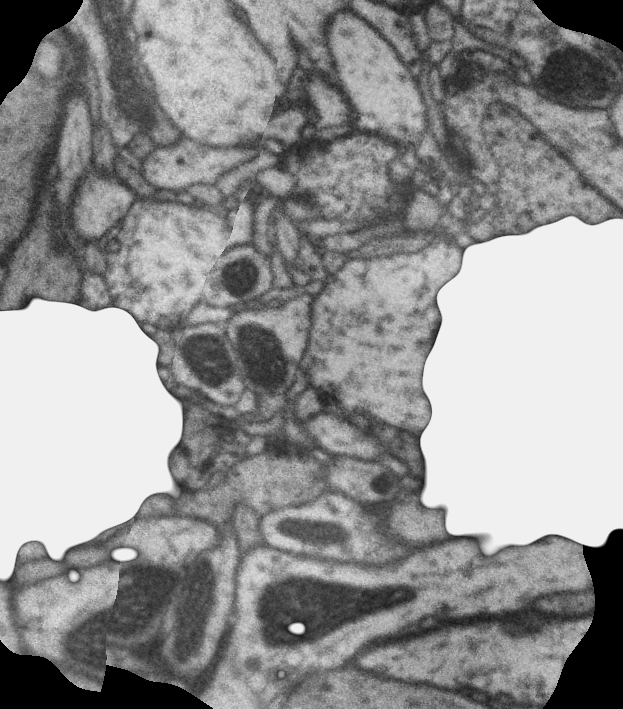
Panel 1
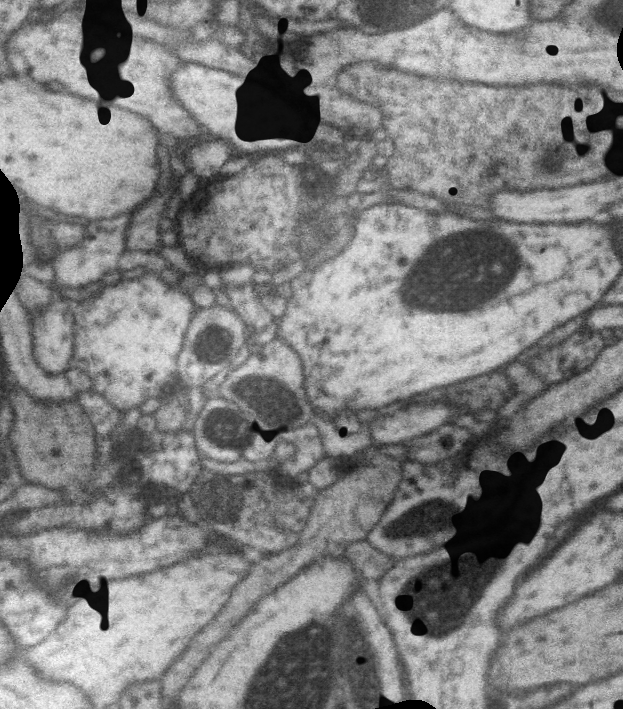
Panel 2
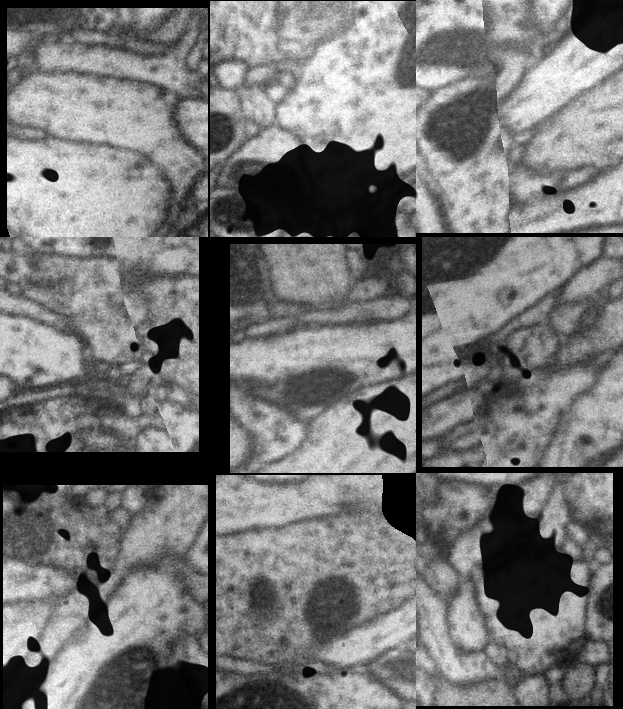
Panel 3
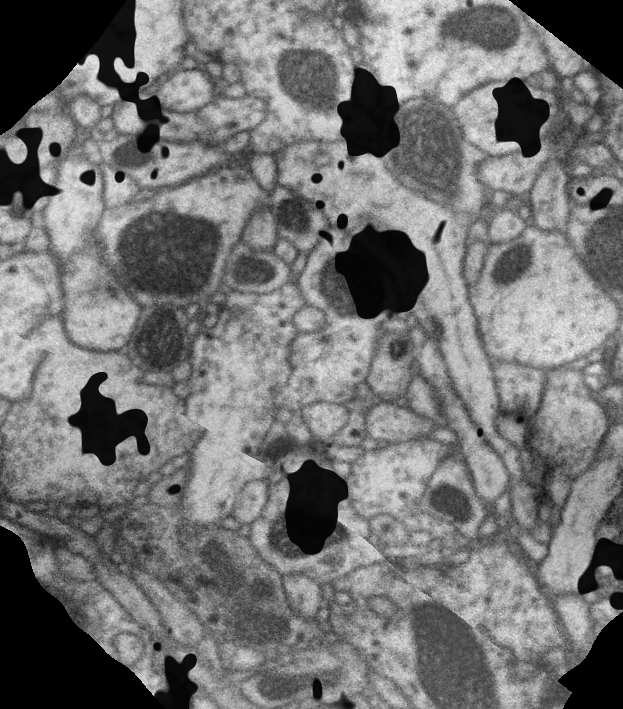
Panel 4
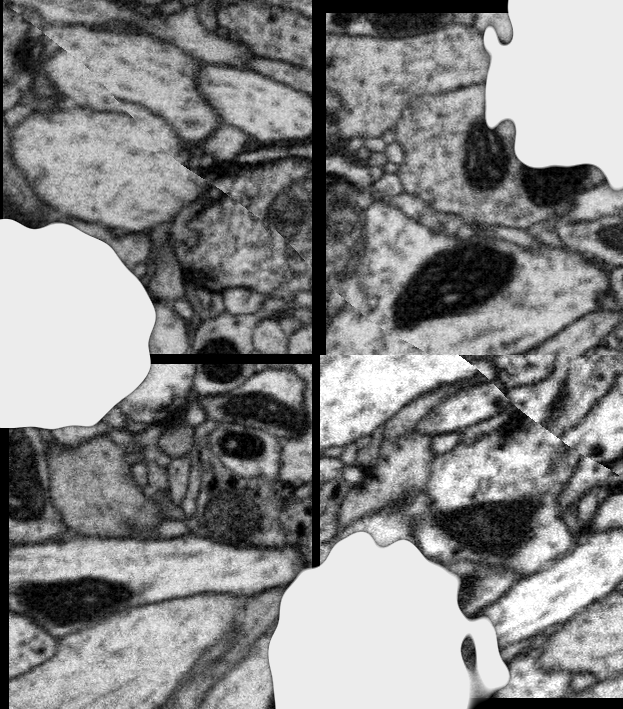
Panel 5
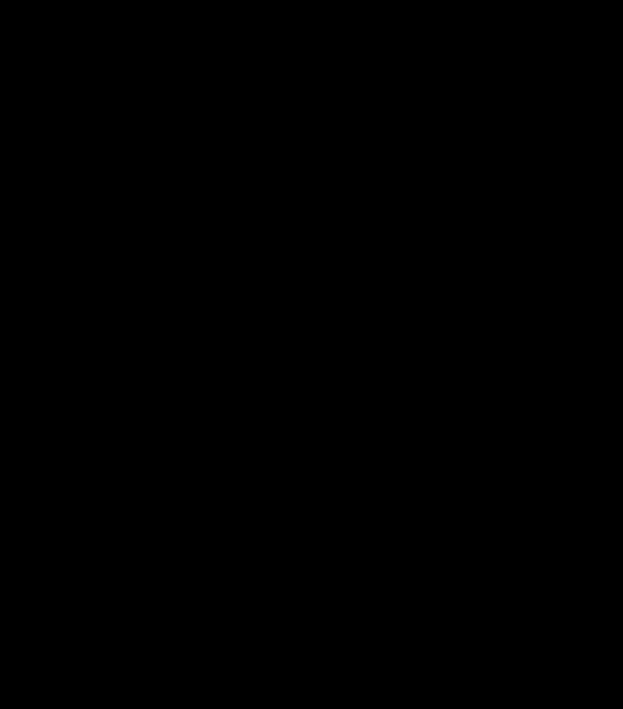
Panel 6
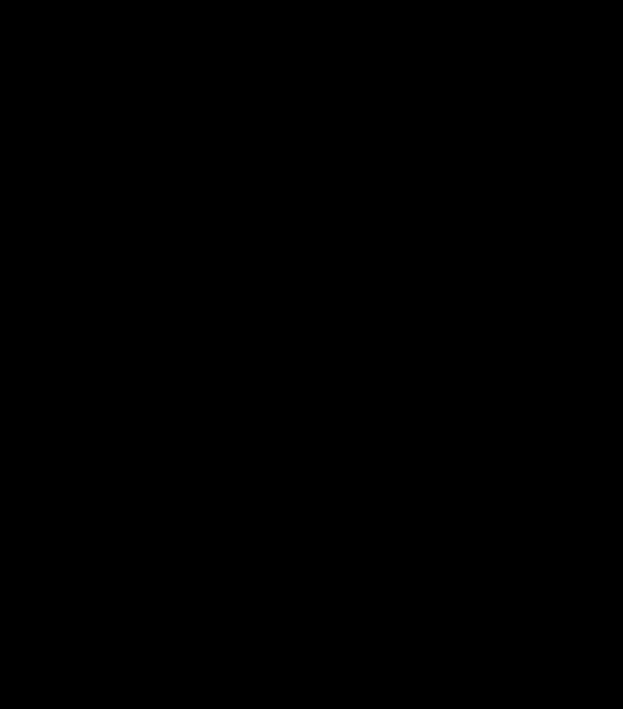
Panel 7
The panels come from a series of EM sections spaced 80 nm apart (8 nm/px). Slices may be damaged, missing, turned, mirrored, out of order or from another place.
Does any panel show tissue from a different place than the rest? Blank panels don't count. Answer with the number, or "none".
4

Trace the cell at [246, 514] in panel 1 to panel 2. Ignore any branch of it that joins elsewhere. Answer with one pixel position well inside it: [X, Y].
[373, 565]

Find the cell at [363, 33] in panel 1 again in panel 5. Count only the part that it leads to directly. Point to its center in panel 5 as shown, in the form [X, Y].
[268, 111]

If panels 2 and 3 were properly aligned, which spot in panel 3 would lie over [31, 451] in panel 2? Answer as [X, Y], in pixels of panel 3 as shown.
[273, 260]

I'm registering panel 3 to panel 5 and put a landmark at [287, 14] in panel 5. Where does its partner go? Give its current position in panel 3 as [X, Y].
[55, 256]

